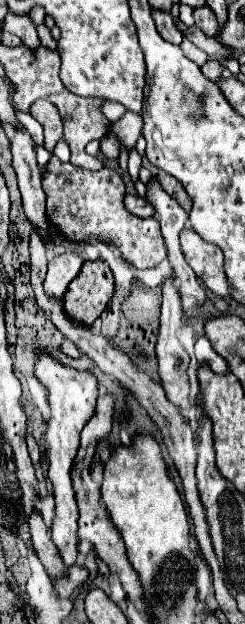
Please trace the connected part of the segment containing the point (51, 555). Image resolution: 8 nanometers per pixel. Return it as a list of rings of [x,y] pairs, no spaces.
[[[33,510],[29,516],[29,532],[31,532],[31,548],[33,548],[35,556],[41,560],[41,564],[45,566],[47,574],[51,578],[63,576],[67,572],[67,568],[63,566],[59,552],[57,552],[55,544],[51,542],[49,528],[43,524],[43,518],[37,510]]]

